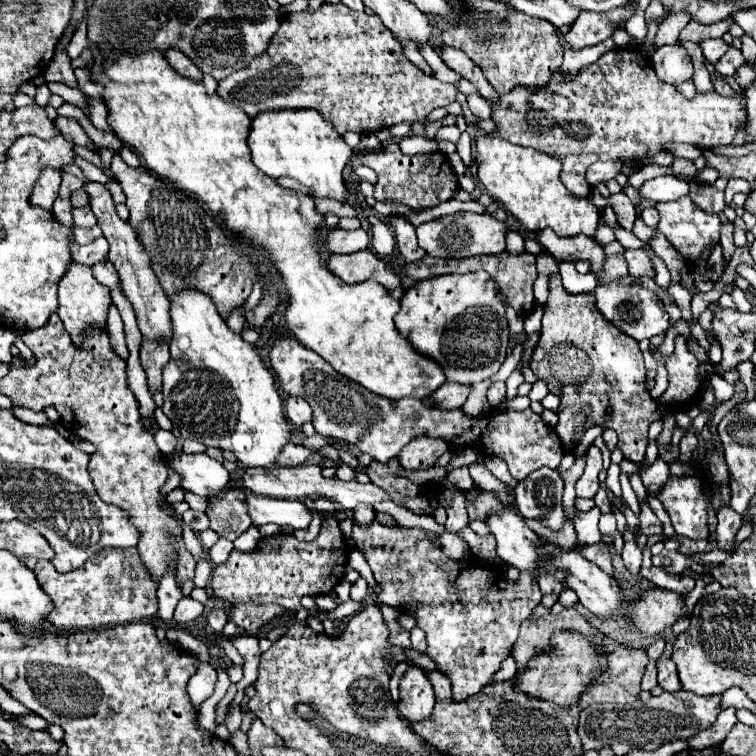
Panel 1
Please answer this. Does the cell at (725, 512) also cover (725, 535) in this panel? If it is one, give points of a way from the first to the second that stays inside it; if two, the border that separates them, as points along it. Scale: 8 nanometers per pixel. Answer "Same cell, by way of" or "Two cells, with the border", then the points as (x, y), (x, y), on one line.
Same cell, by way of (724, 524)

